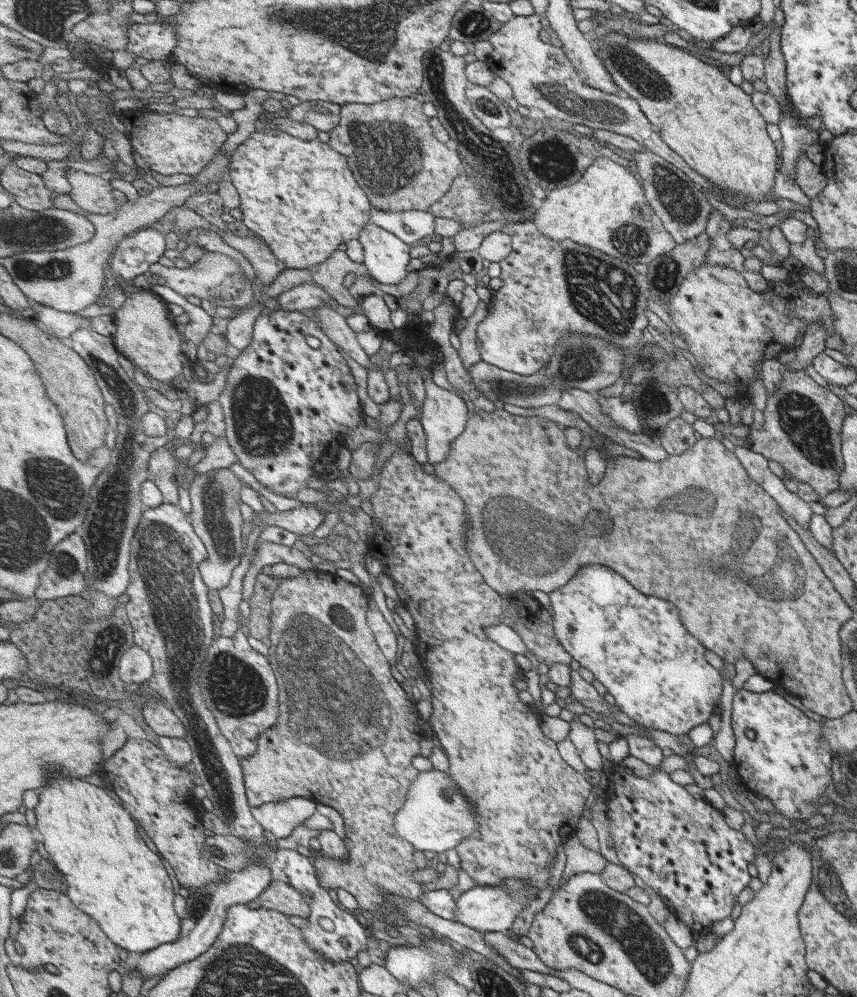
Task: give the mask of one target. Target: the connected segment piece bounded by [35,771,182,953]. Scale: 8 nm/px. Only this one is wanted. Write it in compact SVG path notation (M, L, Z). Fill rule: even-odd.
M55 771L48 780L47 784L41 788L39 792L40 801L35 807L35 815L37 818L37 829L43 838L44 848L48 854L52 857L56 867L63 872L65 876L65 882L69 886L69 896L71 900L79 906L81 910L89 913L95 920L98 920L104 931L108 934L108 937L118 944L123 951L131 952L149 952L154 948L160 947L162 944L175 943L177 938L182 935L182 919L177 916L173 904L175 904L175 886L169 878L169 872L167 868L163 866L159 854L155 854L143 840L143 836L139 834L139 828L133 820L133 815L124 807L119 797L110 790L110 788L99 788L95 784L86 782L83 778L74 777L73 775L64 775L61 771Z

